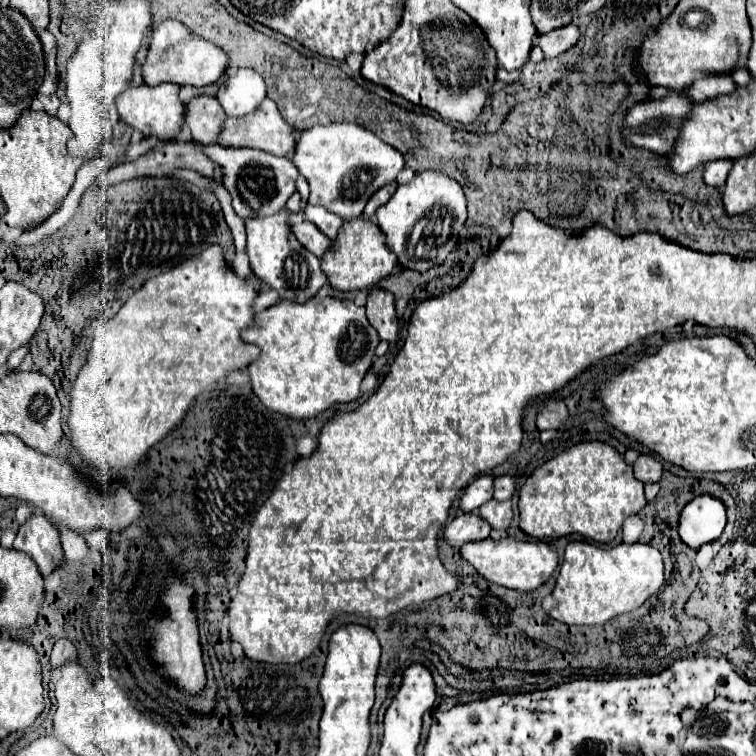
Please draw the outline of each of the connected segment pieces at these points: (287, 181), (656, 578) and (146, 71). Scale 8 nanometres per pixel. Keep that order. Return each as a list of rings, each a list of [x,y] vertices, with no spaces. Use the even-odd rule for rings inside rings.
[[[205,146],[205,154],[217,162],[223,170],[223,186],[229,190],[233,198],[233,208],[237,216],[247,218],[247,216],[269,216],[275,214],[285,206],[289,196],[295,192],[295,180],[299,176],[297,166],[293,164],[291,158],[285,156],[273,156],[267,154],[265,150],[257,148],[233,148],[233,146]]]
[[[575,540],[567,544],[565,560],[551,594],[555,604],[549,616],[565,624],[605,624],[613,616],[639,608],[663,582],[663,556],[655,546],[621,542],[611,548],[601,548],[585,540]]]
[[[163,20],[151,34],[147,62],[143,64],[143,80],[149,86],[157,86],[163,82],[175,82],[179,86],[207,86],[217,82],[229,64],[229,56],[217,44],[197,36],[183,22]]]

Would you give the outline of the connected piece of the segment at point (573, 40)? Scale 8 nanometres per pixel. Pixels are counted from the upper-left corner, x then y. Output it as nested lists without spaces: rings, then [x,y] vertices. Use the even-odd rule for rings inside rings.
[[[567,24],[563,28],[557,28],[557,30],[551,30],[547,34],[539,34],[539,48],[543,50],[543,54],[547,58],[553,58],[553,56],[559,56],[563,54],[565,50],[569,50],[571,46],[577,44],[579,40],[579,28],[577,24]]]

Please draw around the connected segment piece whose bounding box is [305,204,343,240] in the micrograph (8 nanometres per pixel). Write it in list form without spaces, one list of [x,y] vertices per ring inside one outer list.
[[[307,204],[307,208],[305,208],[305,216],[307,216],[307,220],[309,222],[313,222],[323,234],[327,234],[329,238],[337,238],[337,232],[339,232],[339,228],[341,228],[341,224],[343,224],[343,218],[339,218],[337,214],[331,214],[331,212],[327,212],[325,208],[321,208],[321,206],[311,206],[311,204]]]

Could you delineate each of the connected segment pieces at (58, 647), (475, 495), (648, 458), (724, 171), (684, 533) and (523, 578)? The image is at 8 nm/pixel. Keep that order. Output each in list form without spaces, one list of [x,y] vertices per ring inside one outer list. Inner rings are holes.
[[[59,638],[51,652],[51,666],[59,668],[65,660],[75,660],[75,658],[77,658],[75,644],[69,638]]]
[[[481,474],[477,476],[465,490],[463,490],[463,496],[461,496],[461,502],[459,502],[459,508],[463,512],[473,512],[477,510],[481,504],[485,504],[487,500],[493,498],[493,476],[487,476],[487,474]]]
[[[641,454],[635,464],[635,478],[639,478],[641,482],[657,482],[663,474],[663,466],[651,456],[651,454]]]
[[[729,158],[709,162],[705,166],[705,184],[709,184],[709,186],[723,186],[731,168],[733,168],[733,160],[729,160]]]
[[[699,494],[681,512],[679,536],[687,546],[699,548],[705,542],[717,540],[725,524],[727,506],[723,500],[709,494]]]
[[[503,536],[499,540],[485,538],[479,542],[467,542],[465,546],[461,546],[461,556],[469,564],[473,564],[473,568],[489,582],[497,582],[501,586],[509,586],[513,590],[525,590],[525,592],[545,584],[559,564],[559,556],[555,548],[551,548],[547,542],[515,540],[509,536]]]

